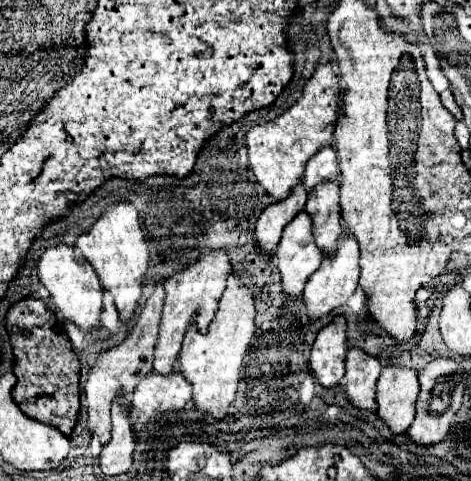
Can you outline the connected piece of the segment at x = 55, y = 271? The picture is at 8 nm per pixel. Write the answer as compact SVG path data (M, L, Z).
M66 243L52 245L44 249L38 261L38 277L44 283L44 287L50 291L58 311L64 319L84 327L84 329L96 329L100 327L100 309L102 309L102 287L96 277L96 271L84 257L78 255L76 247L70 247Z

